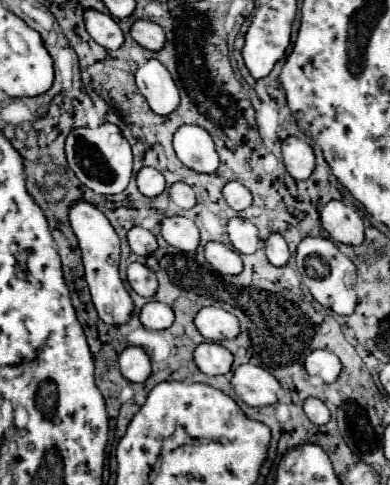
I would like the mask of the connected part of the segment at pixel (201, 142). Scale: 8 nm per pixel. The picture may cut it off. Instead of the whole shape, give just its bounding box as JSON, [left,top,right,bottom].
[173,125,219,173]

